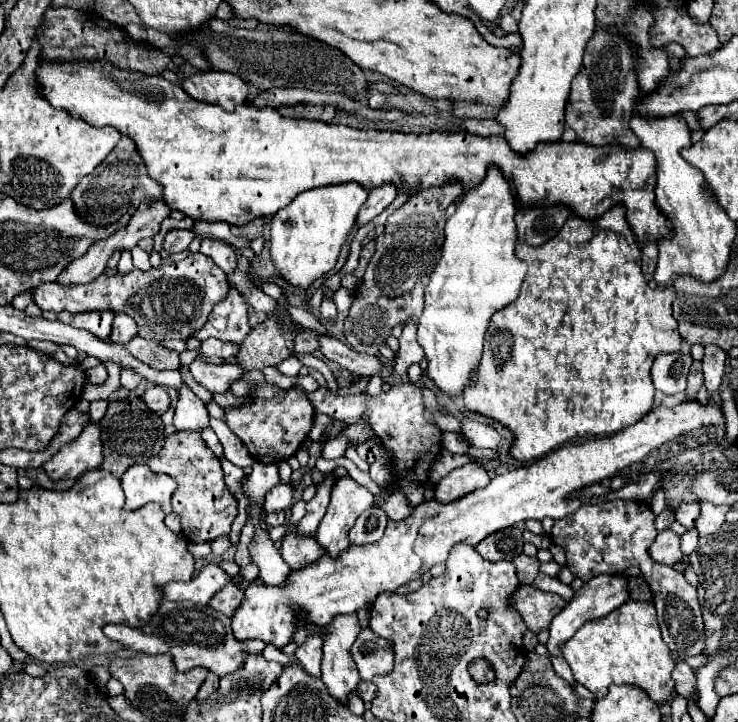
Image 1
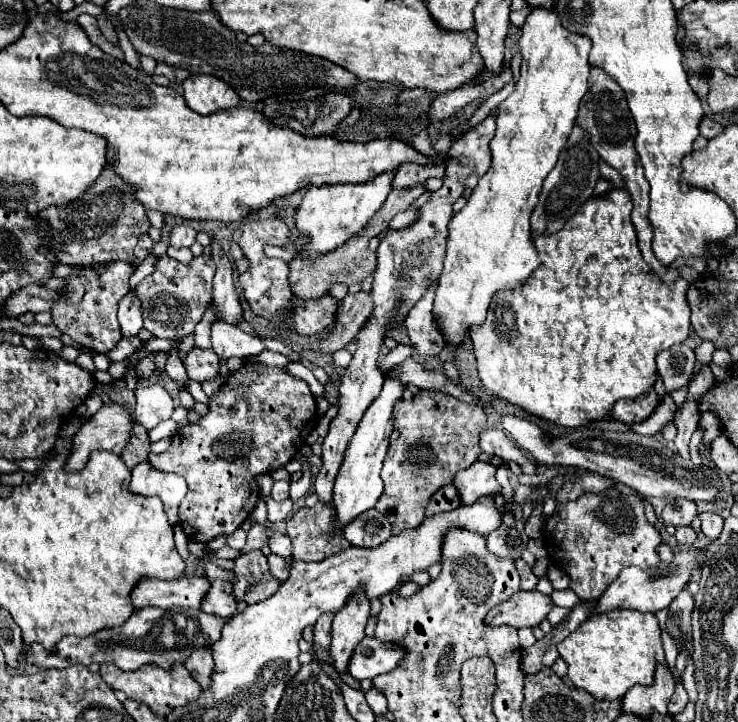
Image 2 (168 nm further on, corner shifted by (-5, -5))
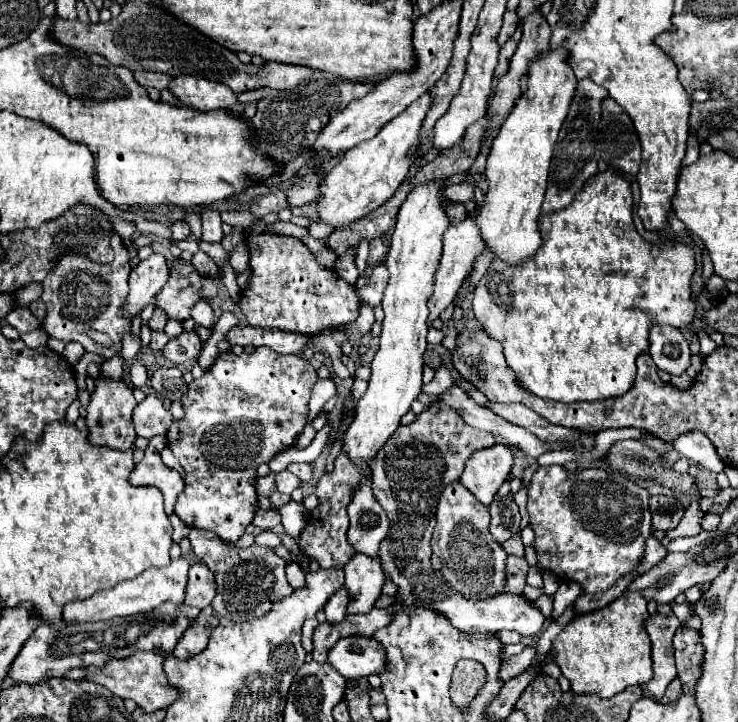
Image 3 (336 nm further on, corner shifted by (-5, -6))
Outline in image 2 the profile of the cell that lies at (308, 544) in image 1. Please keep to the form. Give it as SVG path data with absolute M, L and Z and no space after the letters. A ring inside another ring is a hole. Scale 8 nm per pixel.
M332 504L300 508L288 520L288 538L292 540L294 558L302 562L320 562L336 552L348 548L342 532L332 528Z

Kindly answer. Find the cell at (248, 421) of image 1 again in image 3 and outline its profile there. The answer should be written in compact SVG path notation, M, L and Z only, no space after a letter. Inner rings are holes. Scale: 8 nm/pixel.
M258 347L252 355L220 353L216 363L200 379L194 379L188 385L188 391L182 397L186 415L184 419L174 421L166 433L168 447L180 461L186 481L184 493L178 497L174 513L188 527L212 531L230 543L236 543L244 535L244 529L252 523L252 517L258 509L254 467L258 463L270 463L270 459L274 459L276 453L296 443L298 435L302 433L308 421L308 401L312 385L316 381L318 381L316 369L306 359L298 355L280 355L268 347ZM224 459L254 459L254 461L238 463Z

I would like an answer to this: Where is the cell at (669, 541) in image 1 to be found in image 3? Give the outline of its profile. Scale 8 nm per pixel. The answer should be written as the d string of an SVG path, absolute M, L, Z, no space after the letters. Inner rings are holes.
M694 501L690 507L686 507L686 513L684 513L680 525L676 529L668 531L668 537L670 539L676 539L676 537L694 537L694 535L698 535L702 531L702 527L700 527L702 515L704 513L700 511L698 501Z

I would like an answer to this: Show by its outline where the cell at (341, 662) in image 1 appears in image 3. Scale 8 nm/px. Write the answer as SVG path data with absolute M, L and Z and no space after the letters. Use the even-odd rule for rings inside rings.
M356 553L352 561L344 565L344 573L348 589L346 615L366 615L374 607L384 585L384 571L380 563Z

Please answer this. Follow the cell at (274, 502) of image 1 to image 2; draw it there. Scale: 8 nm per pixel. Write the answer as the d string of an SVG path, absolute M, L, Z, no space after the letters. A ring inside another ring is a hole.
M278 480L278 482L274 482L274 486L272 486L272 498L278 500L278 502L286 500L286 498L288 498L288 488L290 488L290 482L288 482L288 480Z

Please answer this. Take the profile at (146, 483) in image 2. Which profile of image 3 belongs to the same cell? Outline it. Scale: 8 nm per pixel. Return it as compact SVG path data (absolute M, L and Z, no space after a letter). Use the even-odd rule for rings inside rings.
M156 435L150 439L148 449L144 459L134 467L132 475L130 475L130 483L132 485L152 485L158 487L164 495L164 507L166 513L172 515L174 513L174 503L176 497L182 493L184 489L184 479L180 477L178 471L166 467L160 459L160 451L166 447L166 437L164 435Z

